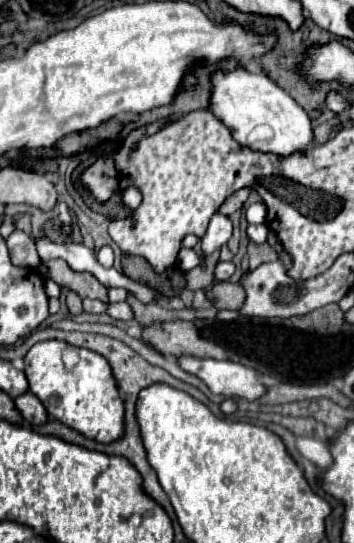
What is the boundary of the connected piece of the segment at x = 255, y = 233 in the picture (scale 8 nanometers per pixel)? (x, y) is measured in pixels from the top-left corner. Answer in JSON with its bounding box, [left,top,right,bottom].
[246,224,268,244]

